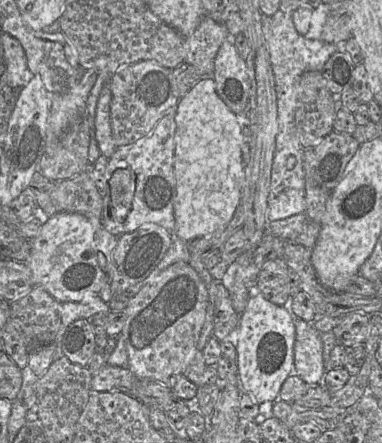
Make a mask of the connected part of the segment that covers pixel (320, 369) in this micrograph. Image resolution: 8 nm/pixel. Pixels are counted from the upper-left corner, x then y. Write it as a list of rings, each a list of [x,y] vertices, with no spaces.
[[[302,319],[295,320],[294,367],[309,387],[317,387],[325,374],[321,334]]]

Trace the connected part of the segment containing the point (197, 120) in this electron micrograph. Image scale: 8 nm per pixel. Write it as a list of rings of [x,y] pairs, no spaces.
[[[205,76],[181,97],[175,110],[175,230],[173,236],[189,243],[225,227],[244,191],[242,129],[238,116],[216,91],[212,76]]]

